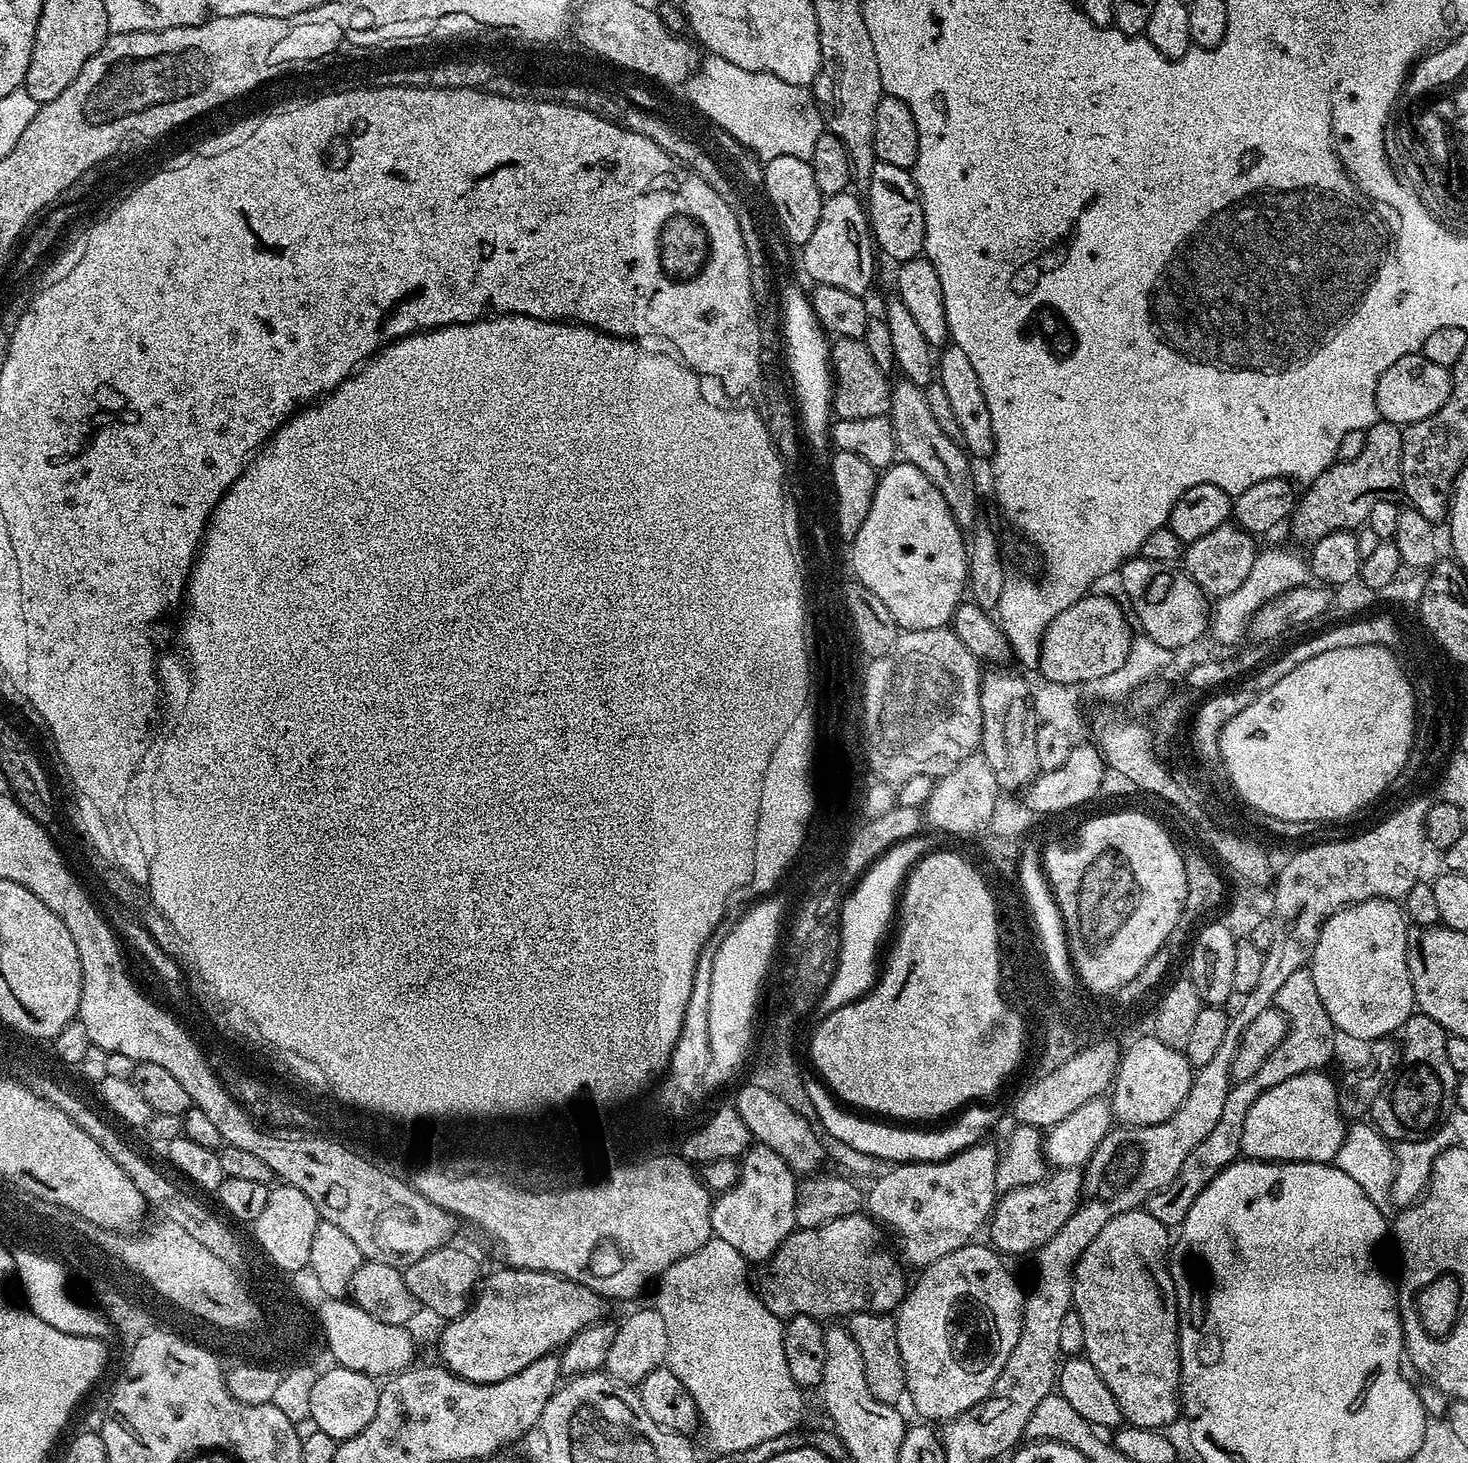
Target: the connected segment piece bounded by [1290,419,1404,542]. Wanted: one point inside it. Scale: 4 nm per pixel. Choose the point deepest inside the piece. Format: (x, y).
(1340, 499)

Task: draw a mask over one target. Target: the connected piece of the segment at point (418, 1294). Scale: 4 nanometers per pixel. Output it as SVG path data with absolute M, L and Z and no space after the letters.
M445 1246L426 1254L424 1258L418 1258L410 1267L403 1269L406 1286L413 1295L415 1303L422 1309L429 1308L436 1316L441 1316L441 1321L447 1322L461 1316L467 1310L474 1293L478 1288L478 1281L481 1279L480 1268L476 1265L476 1260L464 1248L452 1248Z

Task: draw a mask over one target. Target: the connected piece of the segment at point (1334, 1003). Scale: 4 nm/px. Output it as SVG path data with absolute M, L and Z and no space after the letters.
M1364 900L1361 904L1350 904L1335 912L1326 923L1320 927L1320 935L1316 938L1316 949L1310 961L1310 971L1314 978L1314 986L1318 986L1318 998L1322 998L1322 1006L1326 1006L1326 1014L1330 1014L1330 1022L1336 1027L1337 1033L1353 1036L1356 1040L1372 1040L1380 1042L1391 1032L1399 1033L1414 1014L1416 995L1412 989L1412 975L1408 969L1408 933L1409 921L1406 913L1397 901L1394 900Z

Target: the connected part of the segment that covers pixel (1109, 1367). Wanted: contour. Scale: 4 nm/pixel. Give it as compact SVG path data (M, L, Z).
M1147 1210L1119 1212L1119 1214L1110 1218L1110 1222L1106 1222L1106 1226L1102 1226L1102 1230L1098 1230L1098 1238L1094 1238L1094 1242L1090 1242L1090 1246L1086 1246L1086 1250L1080 1255L1080 1261L1075 1266L1072 1277L1072 1308L1078 1314L1078 1318L1082 1318L1082 1327L1086 1334L1086 1346L1083 1355L1094 1366L1094 1370L1098 1370L1098 1374L1102 1374L1102 1382L1106 1382L1106 1386L1110 1386L1110 1394L1114 1394L1114 1398L1118 1402L1121 1417L1134 1428L1164 1430L1167 1429L1167 1424L1175 1422L1176 1416L1178 1420L1182 1412L1182 1397L1180 1394L1180 1313L1176 1310L1176 1288L1172 1284L1170 1264L1166 1259L1169 1252L1170 1230L1166 1226L1162 1226L1162 1222L1158 1222L1158 1218L1154 1218Z

